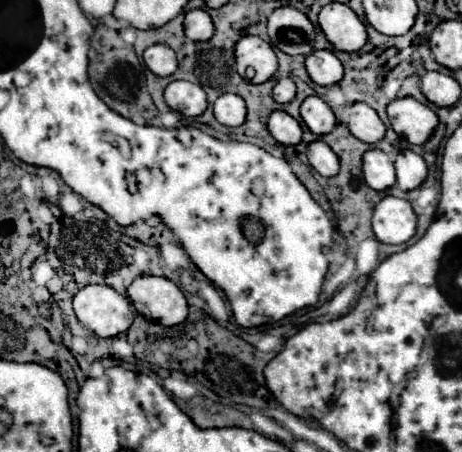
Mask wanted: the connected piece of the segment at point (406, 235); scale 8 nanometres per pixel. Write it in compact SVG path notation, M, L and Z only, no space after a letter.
M383 197L373 211L373 233L381 243L399 245L415 235L417 215L409 201Z

